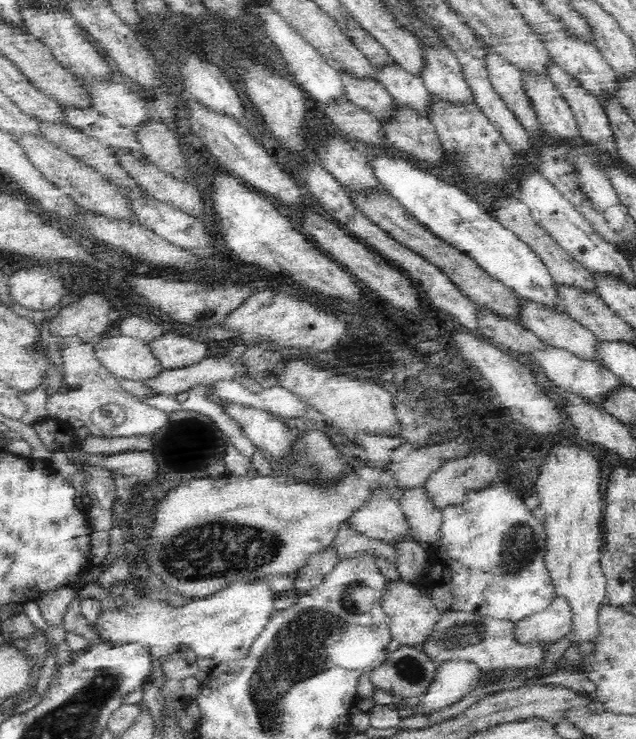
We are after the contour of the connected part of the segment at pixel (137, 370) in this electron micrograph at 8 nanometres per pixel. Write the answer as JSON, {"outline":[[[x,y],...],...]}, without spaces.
{"outline":[[[105,335],[94,344],[94,357],[98,365],[119,380],[144,380],[161,371],[148,345],[136,338]]]}

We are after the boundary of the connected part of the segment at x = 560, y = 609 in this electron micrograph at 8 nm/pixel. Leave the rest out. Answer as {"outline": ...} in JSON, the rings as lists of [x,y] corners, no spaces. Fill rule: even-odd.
{"outline":[[[555,598],[538,614],[515,624],[513,642],[517,646],[552,646],[571,630],[572,614],[564,598]]]}

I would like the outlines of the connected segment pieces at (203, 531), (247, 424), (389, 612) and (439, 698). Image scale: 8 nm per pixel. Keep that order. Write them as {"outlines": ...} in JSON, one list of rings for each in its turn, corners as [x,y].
{"outlines":[[[[360,467],[351,472],[347,480],[340,481],[339,485],[334,485],[331,489],[310,489],[308,485],[296,486],[296,484],[284,484],[282,478],[266,478],[266,476],[254,474],[241,477],[223,476],[221,479],[211,479],[210,477],[192,477],[182,481],[172,492],[169,492],[165,498],[154,504],[152,509],[152,522],[144,530],[144,564],[150,571],[151,579],[158,585],[167,588],[169,591],[180,594],[188,600],[204,599],[218,594],[221,590],[227,589],[230,585],[236,583],[253,583],[256,581],[268,579],[274,576],[290,576],[294,578],[307,562],[308,558],[318,554],[324,549],[328,549],[332,540],[338,532],[339,526],[345,522],[352,510],[356,510],[362,502],[364,496],[368,494],[368,486],[378,484],[384,487],[384,484],[392,482],[392,475],[388,471],[377,469],[376,467]]],[[[236,404],[224,406],[224,408],[230,416],[237,418],[243,424],[247,437],[256,448],[262,449],[266,458],[270,454],[276,458],[276,454],[280,454],[282,450],[288,450],[293,436],[290,436],[291,433],[282,418]]],[[[386,580],[380,588],[381,598],[378,599],[381,610],[389,619],[391,639],[401,646],[416,646],[423,644],[431,634],[433,627],[441,618],[441,613],[432,605],[427,596],[415,583]]],[[[448,661],[440,666],[427,692],[421,696],[418,712],[427,714],[438,711],[461,700],[468,692],[476,688],[481,671],[464,661]]]]}

